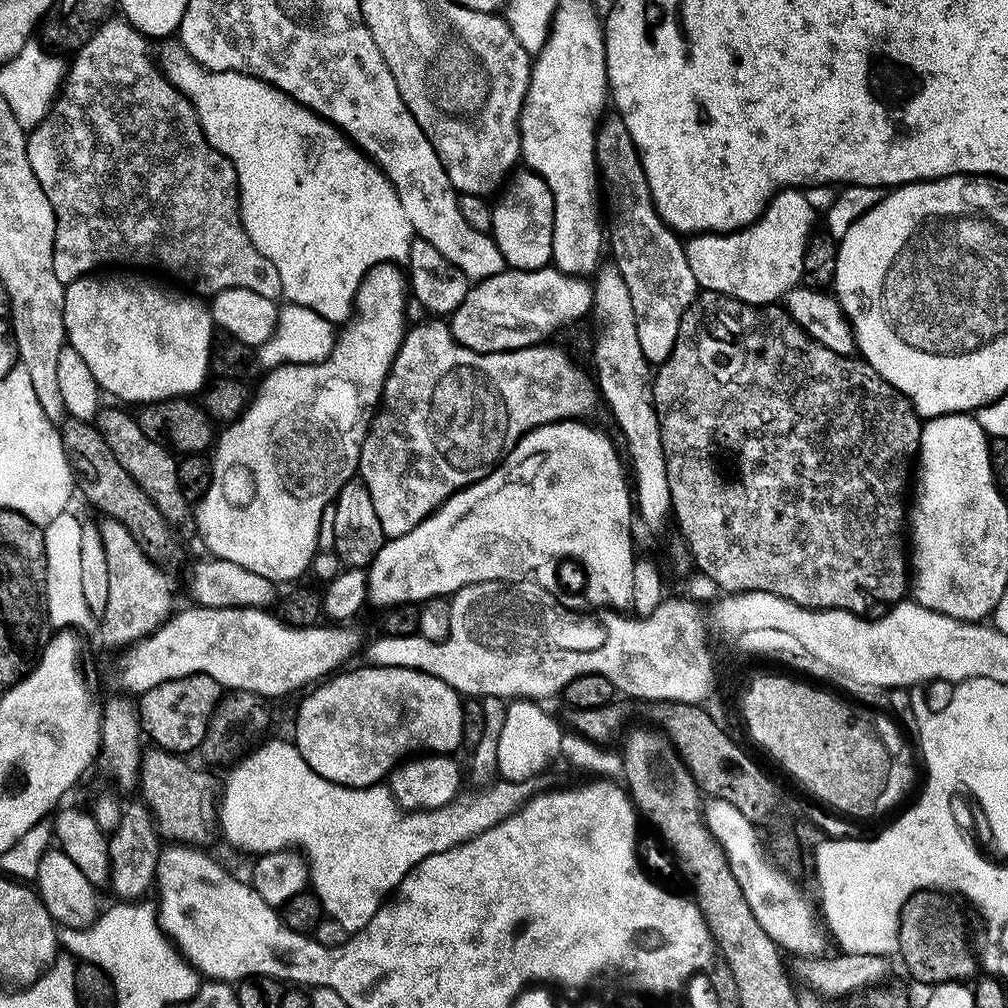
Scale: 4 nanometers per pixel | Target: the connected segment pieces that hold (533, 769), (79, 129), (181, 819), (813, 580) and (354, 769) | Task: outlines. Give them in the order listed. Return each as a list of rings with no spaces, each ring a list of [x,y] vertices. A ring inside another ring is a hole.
[[[513,699],[505,710],[505,722],[498,739],[497,773],[506,780],[533,780],[545,771],[552,759],[560,756],[560,737],[562,728],[548,712],[540,709],[541,705],[532,699]]]
[[[172,94],[172,98],[176,100],[176,104],[172,108],[172,114],[170,114],[170,100],[162,102],[162,104],[166,104],[166,108],[164,108],[166,114],[162,112],[162,120],[154,120],[156,130],[160,130],[160,132],[152,132],[152,134],[132,132],[132,130],[138,130],[138,124],[128,124],[128,122],[124,124],[124,120],[82,118],[82,120],[74,120],[74,140],[72,140],[72,136],[68,136],[68,140],[64,140],[64,142],[48,142],[44,132],[48,132],[46,128],[50,128],[50,120],[52,118],[54,120],[68,120],[68,116],[64,116],[64,114],[68,114],[66,108],[64,110],[51,108],[43,122],[27,133],[30,170],[34,170],[34,178],[38,178],[38,186],[42,186],[42,190],[54,210],[54,218],[56,219],[54,274],[58,274],[58,282],[62,282],[65,286],[72,284],[81,276],[95,273],[99,264],[133,264],[136,268],[161,268],[166,275],[173,276],[174,279],[181,280],[184,284],[189,284],[193,288],[189,289],[196,294],[204,294],[200,292],[215,294],[227,288],[244,287],[246,290],[252,290],[255,294],[262,294],[262,298],[276,300],[282,293],[282,278],[278,278],[278,270],[274,270],[274,262],[267,260],[258,250],[258,246],[254,246],[254,242],[250,242],[250,238],[242,226],[240,187],[238,186],[238,174],[234,170],[234,166],[223,154],[216,152],[214,146],[210,146],[192,103],[184,96],[181,100],[178,100]]]
[[[149,747],[140,757],[138,789],[142,803],[151,813],[152,822],[161,837],[185,846],[200,845],[211,838],[218,824],[218,797],[222,784],[208,772],[195,772],[183,764],[179,755],[162,748]]]
[[[701,291],[697,295],[696,301],[682,314],[682,326],[678,326],[678,338],[674,342],[674,350],[670,350],[670,358],[666,358],[654,372],[654,379],[651,381],[653,406],[656,408],[658,426],[661,428],[662,452],[665,454],[666,478],[669,479],[669,492],[671,503],[671,515],[676,518],[676,524],[680,527],[679,539],[682,541],[685,549],[690,553],[694,561],[694,568],[697,568],[704,576],[709,576],[718,587],[724,588],[725,593],[735,594],[738,592],[769,592],[775,596],[786,598],[803,608],[837,608],[846,612],[855,612],[857,614],[871,613],[871,608],[876,608],[879,604],[891,606],[901,603],[905,599],[906,593],[910,588],[910,556],[906,551],[906,500],[904,504],[904,487],[909,487],[910,476],[908,480],[908,471],[913,471],[914,461],[917,459],[920,451],[920,430],[922,427],[921,417],[916,415],[916,409],[908,401],[907,396],[903,396],[897,388],[890,386],[870,366],[863,358],[857,358],[855,355],[843,356],[834,354],[822,342],[818,342],[808,333],[803,332],[800,327],[792,321],[792,317],[780,306],[761,306],[758,304],[743,304],[740,300],[735,300],[733,296],[724,296],[721,292]],[[848,472],[864,472],[864,476],[848,476]],[[852,488],[860,488],[860,492],[868,492],[864,500],[848,500],[844,492],[852,492]]]
[[[402,666],[363,667],[353,672],[341,671],[317,683],[296,712],[294,743],[314,774],[347,788],[369,788],[371,784],[381,783],[393,768],[413,754],[455,753],[455,748],[464,740],[460,693],[446,682],[418,670]]]

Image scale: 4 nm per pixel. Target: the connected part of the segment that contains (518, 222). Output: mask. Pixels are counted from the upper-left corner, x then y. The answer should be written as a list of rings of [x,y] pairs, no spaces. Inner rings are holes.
[[[520,168],[511,175],[503,192],[504,197],[498,202],[495,201],[492,209],[490,235],[502,250],[505,265],[509,269],[522,271],[549,267],[554,238],[553,194],[550,188],[546,186],[545,180],[531,169]]]

